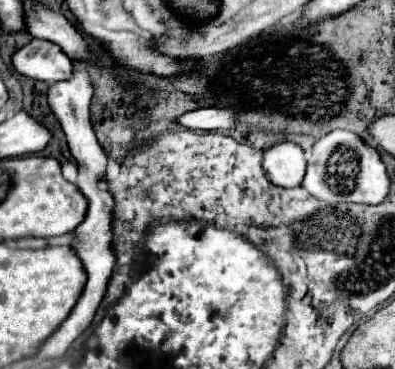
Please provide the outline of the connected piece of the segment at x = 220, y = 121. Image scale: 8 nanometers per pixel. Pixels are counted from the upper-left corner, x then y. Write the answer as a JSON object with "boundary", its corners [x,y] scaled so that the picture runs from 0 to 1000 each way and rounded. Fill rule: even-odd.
{"boundary":[[[506,293],[456,314],[456,336],[481,352],[582,352],[603,325],[587,293]]]}

